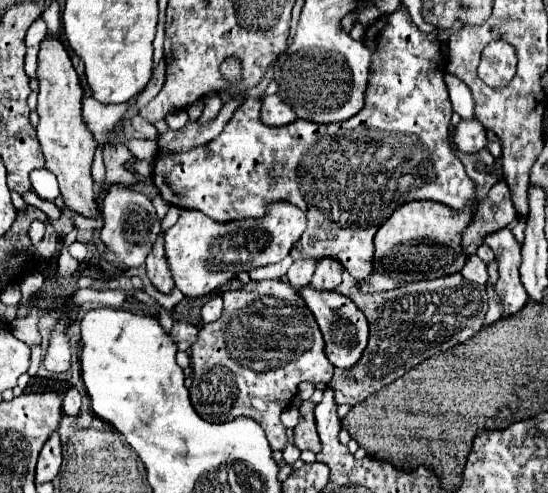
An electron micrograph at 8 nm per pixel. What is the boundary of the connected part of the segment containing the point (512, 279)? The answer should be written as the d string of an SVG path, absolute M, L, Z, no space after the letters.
M502 228L484 236L484 244L492 248L496 254L496 262L500 266L500 278L496 282L496 292L504 304L504 316L518 312L526 300L526 288L520 280L520 260L522 260L522 244L514 238L510 228Z

